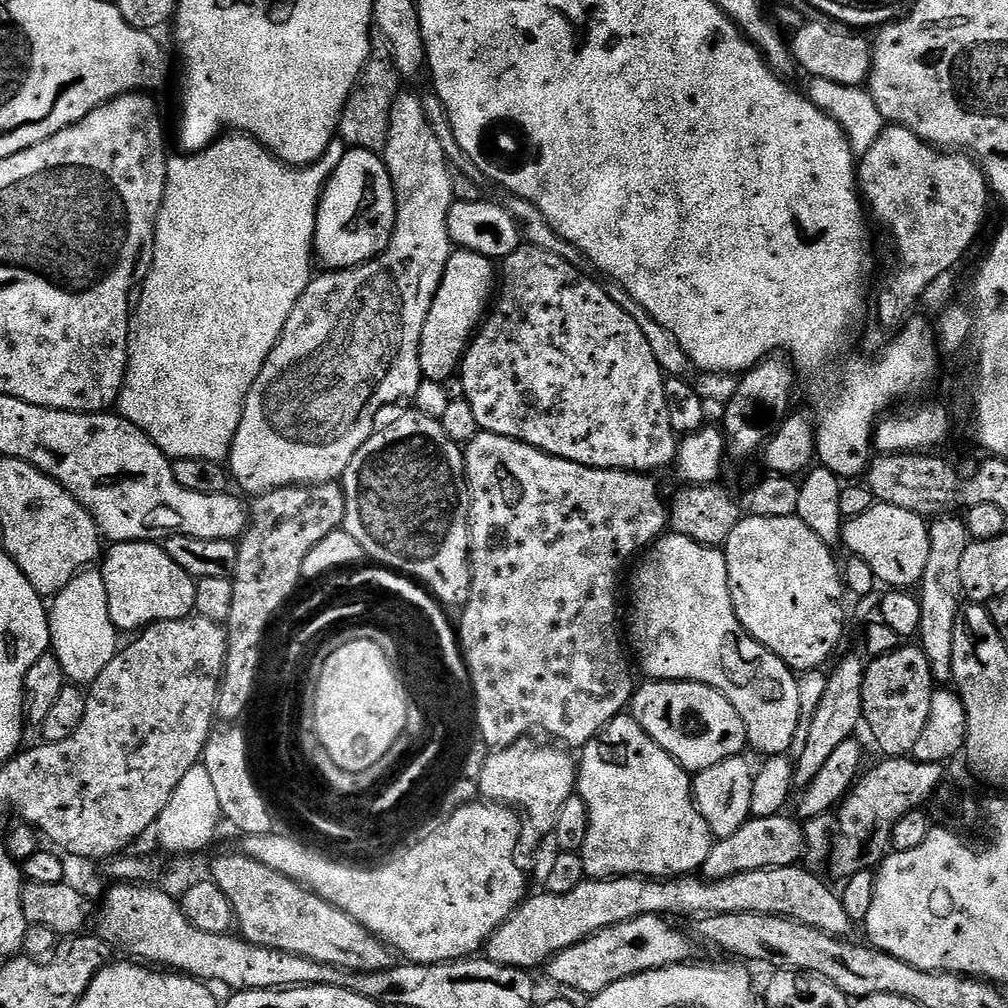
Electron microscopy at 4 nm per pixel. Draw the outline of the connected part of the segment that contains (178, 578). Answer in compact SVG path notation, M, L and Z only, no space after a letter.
M135 540L134 542L113 543L112 549L102 556L102 567L99 569L106 582L106 602L110 602L110 622L121 633L139 633L157 620L181 620L193 615L196 610L194 594L196 593L197 577L191 576L159 543L151 540Z

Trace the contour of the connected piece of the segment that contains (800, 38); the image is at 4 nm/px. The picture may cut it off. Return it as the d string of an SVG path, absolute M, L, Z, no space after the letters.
M815 18L805 28L790 32L792 58L808 71L809 77L830 78L830 82L842 82L842 86L861 87L867 81L872 69L872 44L864 36L852 32L851 27Z

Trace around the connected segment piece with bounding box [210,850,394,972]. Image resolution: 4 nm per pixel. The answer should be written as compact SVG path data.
M239 850L218 857L212 864L210 879L219 886L222 894L226 894L226 898L230 898L232 915L238 925L239 935L252 944L298 954L314 962L322 962L335 968L346 968L350 972L377 972L383 968L393 967L393 953L388 945L370 930L366 930L366 926L350 918L350 914L338 910L321 896L315 896L303 884L278 874L278 870L270 870L270 866L256 862L254 858L244 855Z

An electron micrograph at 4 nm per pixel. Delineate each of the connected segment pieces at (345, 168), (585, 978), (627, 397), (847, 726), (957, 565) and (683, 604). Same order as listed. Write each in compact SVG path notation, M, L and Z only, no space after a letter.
M348 148L328 179L316 215L314 252L328 270L356 268L381 256L396 229L396 195L383 159L375 152Z
M639 916L618 926L610 926L559 952L553 960L548 961L546 973L556 986L574 986L593 997L614 986L614 982L622 982L631 976L641 976L644 972L659 968L689 963L693 959L693 937L687 931L679 932L668 924L671 923L662 916Z
M521 246L514 254L504 257L504 272L502 268L498 299L490 315L483 321L482 327L472 337L458 369L464 387L464 399L470 402L470 410L474 410L474 418L478 418L480 431L529 444L546 454L578 462L587 468L612 468L615 472L656 474L659 468L664 468L667 464L669 467L675 461L678 451L678 434L670 426L670 414L666 411L666 373L658 366L654 353L650 350L650 342L646 342L646 334L642 334L638 322L634 322L634 318L630 318L630 314L626 314L626 310L622 310L622 306L614 302L614 298L610 298L603 283L595 284L590 277L584 276L588 274L572 265L561 253L559 256L556 252L547 252L546 249L540 248L544 246L532 247L536 248Z
M849 654L839 663L841 664L828 676L826 694L822 694L822 702L818 704L818 710L810 722L810 734L806 747L794 760L795 783L800 786L807 786L810 782L814 782L818 774L822 774L822 766L826 766L830 754L834 754L834 750L842 746L842 742L853 739L857 735L856 727L861 727L864 719L862 686L864 685L865 661L863 659L860 661L856 654Z
M945 514L931 521L930 555L926 561L926 574L922 574L918 585L918 599L922 610L922 622L918 633L918 647L930 662L933 681L945 682L952 678L952 659L954 658L954 618L965 599L962 590L962 554L970 543L968 528L963 519L956 514Z
M665 534L639 560L632 576L632 640L630 636L630 648L639 671L641 668L649 681L692 680L718 690L738 710L748 731L751 751L761 752L764 758L791 753L794 734L800 725L797 673L742 626L734 610L723 551L685 536Z

